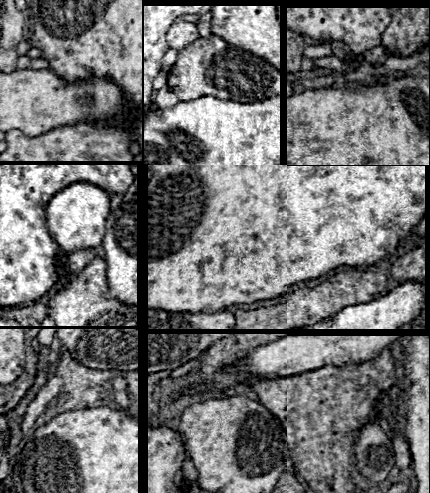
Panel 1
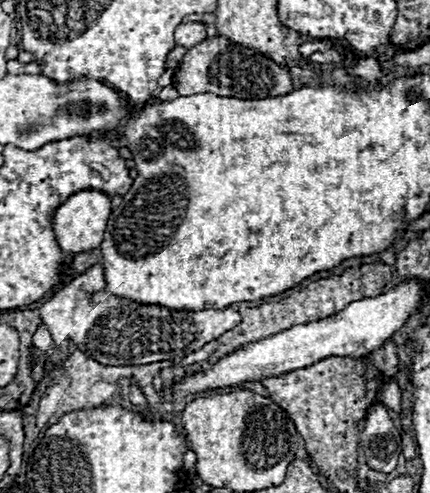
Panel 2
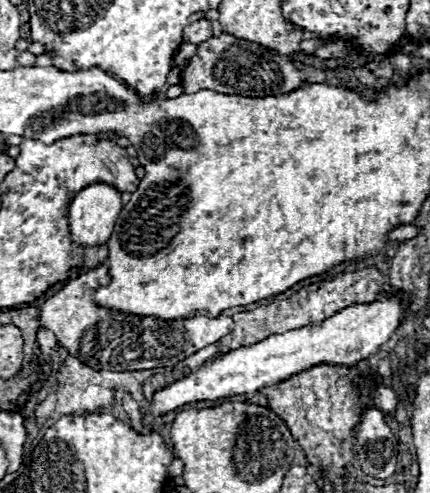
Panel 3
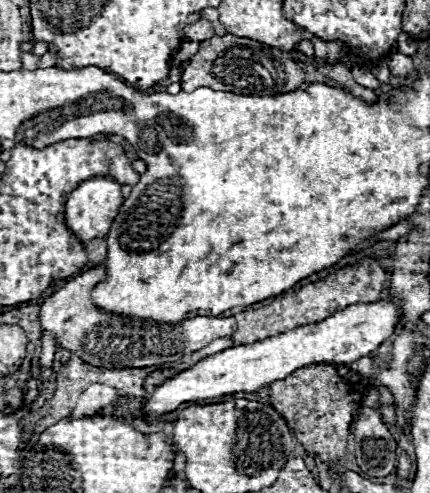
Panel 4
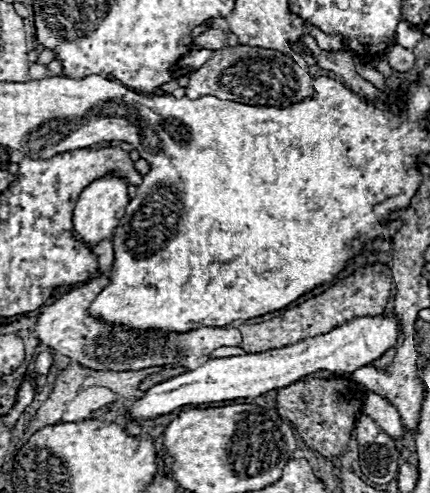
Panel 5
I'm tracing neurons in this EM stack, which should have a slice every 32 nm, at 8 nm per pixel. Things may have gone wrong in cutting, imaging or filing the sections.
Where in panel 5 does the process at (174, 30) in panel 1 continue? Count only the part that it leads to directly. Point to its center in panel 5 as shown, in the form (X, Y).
(212, 39)

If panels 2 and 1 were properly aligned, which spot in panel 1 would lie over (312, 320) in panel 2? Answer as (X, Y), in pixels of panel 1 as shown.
(300, 324)

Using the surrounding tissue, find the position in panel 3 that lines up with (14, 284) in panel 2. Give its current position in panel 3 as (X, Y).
(19, 280)

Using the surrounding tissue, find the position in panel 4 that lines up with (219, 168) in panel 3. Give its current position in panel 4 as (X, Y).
(218, 163)

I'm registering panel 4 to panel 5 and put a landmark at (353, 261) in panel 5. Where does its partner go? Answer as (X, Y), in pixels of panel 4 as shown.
(350, 249)

